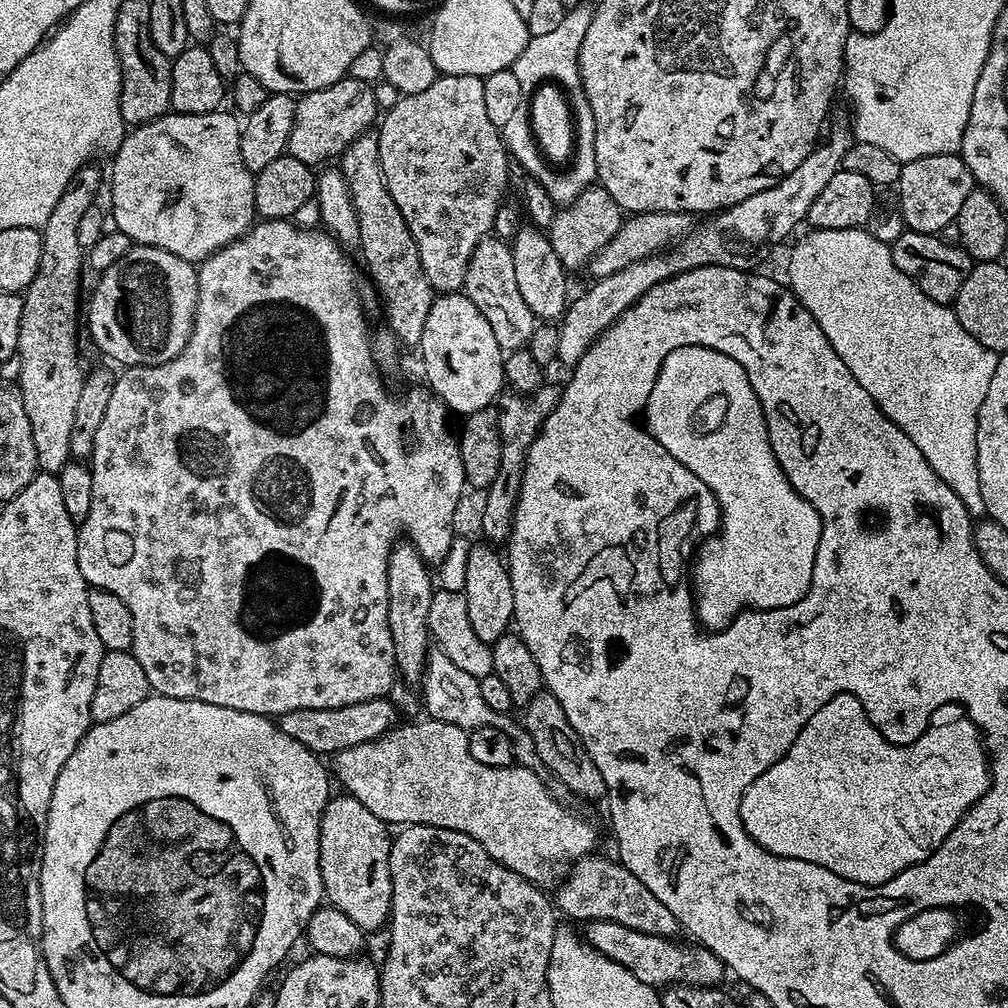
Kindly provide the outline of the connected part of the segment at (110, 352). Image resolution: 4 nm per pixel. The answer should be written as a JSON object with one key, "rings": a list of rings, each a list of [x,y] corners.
{"rings":[[[145,244],[135,245],[126,254],[122,254],[122,258],[118,258],[118,262],[114,262],[114,266],[110,266],[106,271],[99,273],[96,289],[92,292],[92,301],[86,304],[86,324],[88,320],[88,330],[92,334],[92,340],[109,356],[112,360],[117,360],[120,366],[135,366],[137,364],[161,364],[162,362],[170,362],[178,354],[182,354],[182,350],[186,346],[186,342],[190,338],[192,328],[194,327],[194,318],[196,317],[196,307],[198,306],[198,278],[196,273],[197,265],[191,260],[183,260],[174,254],[170,254],[161,248],[154,246],[146,246]]]}

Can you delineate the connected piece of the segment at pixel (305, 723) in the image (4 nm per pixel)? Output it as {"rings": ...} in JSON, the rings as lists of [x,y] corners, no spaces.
{"rings":[[[381,698],[341,708],[290,710],[278,717],[278,723],[282,734],[294,738],[294,742],[302,742],[302,746],[311,752],[335,754],[350,750],[350,746],[362,746],[362,742],[374,742],[378,737],[388,735],[397,723],[396,708],[390,701],[391,699]]]}

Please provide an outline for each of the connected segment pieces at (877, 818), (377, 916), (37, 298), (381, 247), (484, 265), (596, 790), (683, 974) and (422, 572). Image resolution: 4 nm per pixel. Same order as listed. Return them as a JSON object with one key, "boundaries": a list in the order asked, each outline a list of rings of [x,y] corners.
{"boundaries":[[[[840,692],[794,738],[794,746],[770,770],[761,774],[755,782],[748,787],[746,794],[742,794],[740,803],[740,817],[742,826],[758,846],[770,850],[770,854],[779,856],[799,856],[801,858],[828,858],[824,856],[888,856],[891,852],[908,852],[912,848],[912,843],[920,836],[920,831],[924,828],[924,820],[948,820],[955,822],[965,816],[966,813],[976,805],[979,805],[980,799],[988,793],[990,783],[990,753],[986,747],[986,741],[980,728],[960,704],[947,704],[938,706],[932,715],[932,723],[919,738],[912,744],[891,744],[885,736],[872,725],[868,713],[864,711],[862,702],[854,698],[854,694]]],[[[347,794],[333,795],[328,801],[320,823],[320,869],[324,895],[333,908],[342,910],[365,934],[383,929],[392,915],[392,879],[390,878],[390,850],[392,836],[384,821],[374,818],[362,802]]],[[[85,166],[76,171],[76,177],[66,186],[66,190],[62,194],[62,198],[58,198],[58,206],[54,206],[53,213],[44,223],[42,235],[42,262],[38,266],[38,274],[34,274],[34,278],[30,282],[30,286],[24,289],[22,299],[22,322],[18,330],[18,346],[16,347],[16,356],[20,360],[20,381],[18,387],[22,394],[22,406],[26,406],[26,418],[30,418],[30,434],[34,434],[34,446],[38,450],[38,462],[40,463],[39,471],[51,472],[59,474],[64,467],[73,459],[70,450],[70,434],[74,430],[74,413],[78,406],[78,398],[82,394],[82,386],[84,385],[85,369],[80,369],[80,348],[76,345],[76,323],[82,320],[82,300],[80,304],[80,271],[86,268],[86,250],[82,246],[78,246],[78,222],[82,218],[82,214],[86,214],[86,210],[90,210],[96,203],[96,195],[100,192],[100,172],[93,166]]],[[[369,130],[354,142],[350,142],[348,149],[338,157],[338,167],[346,178],[354,210],[358,213],[358,251],[364,255],[368,270],[380,290],[381,298],[384,299],[384,314],[389,324],[387,327],[401,345],[419,345],[434,293],[430,282],[426,282],[426,274],[422,270],[418,246],[410,234],[410,226],[406,226],[406,218],[402,218],[402,210],[398,210],[384,181],[377,133]]],[[[489,234],[482,242],[478,242],[478,246],[474,246],[470,254],[470,262],[466,266],[462,291],[470,302],[474,302],[474,306],[478,306],[478,310],[482,310],[482,318],[490,322],[490,330],[494,330],[494,339],[498,341],[501,352],[511,354],[527,349],[528,339],[534,334],[538,319],[529,306],[526,306],[526,301],[518,290],[517,279],[514,276],[514,254],[512,245],[507,239],[501,239],[496,234]]],[[[541,690],[530,698],[528,704],[523,705],[524,720],[522,727],[530,734],[534,742],[536,759],[542,765],[552,771],[554,779],[565,784],[576,796],[581,796],[584,800],[605,799],[608,787],[606,782],[602,782],[602,774],[598,774],[598,766],[594,766],[594,758],[586,754],[586,746],[578,738],[574,726],[570,726],[570,718],[566,718],[566,710],[562,710],[558,698],[546,690]]],[[[593,920],[587,928],[589,946],[618,962],[618,966],[630,970],[638,982],[649,984],[657,990],[673,984],[695,984],[701,988],[710,988],[719,985],[720,979],[726,976],[724,963],[709,948],[693,946],[691,943],[679,944],[679,939],[667,936],[642,934],[642,930],[630,930],[630,926],[622,926],[618,922]]],[[[411,542],[393,543],[388,559],[388,621],[390,634],[394,638],[394,658],[399,679],[408,684],[419,685],[424,679],[424,667],[430,651],[428,619],[430,618],[430,598],[434,591],[434,576],[429,565],[418,554]]]]}

